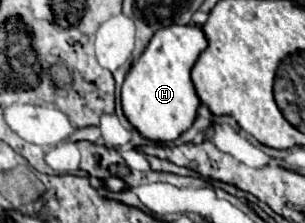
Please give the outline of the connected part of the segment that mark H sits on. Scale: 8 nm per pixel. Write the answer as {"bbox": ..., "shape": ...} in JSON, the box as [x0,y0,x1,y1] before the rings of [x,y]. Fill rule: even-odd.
{"bbox":[121,24,207,142],"shape":[[[171,24],[157,30],[145,52],[133,62],[121,88],[121,106],[141,136],[155,142],[171,142],[191,128],[201,100],[189,72],[205,48],[207,38],[201,26]]]}

